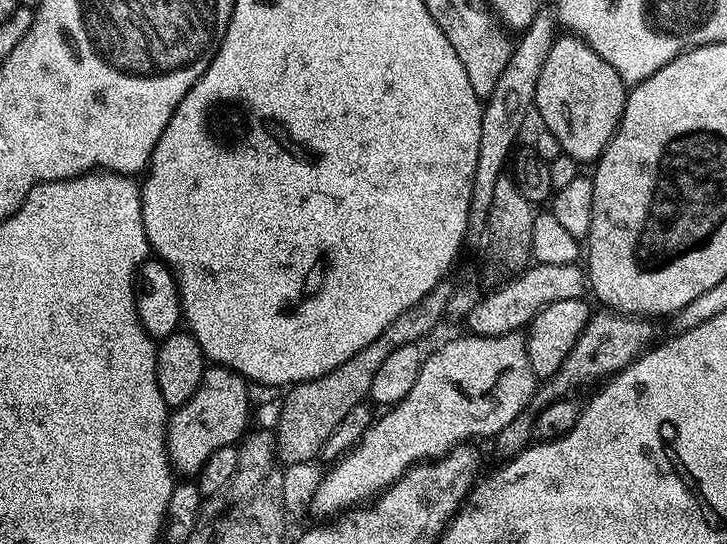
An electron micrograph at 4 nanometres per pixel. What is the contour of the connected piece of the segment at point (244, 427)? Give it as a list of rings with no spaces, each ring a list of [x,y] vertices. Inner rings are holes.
[[[219,366],[205,367],[204,377],[196,393],[182,407],[175,409],[171,413],[168,422],[169,459],[177,473],[199,473],[202,465],[210,458],[210,454],[214,454],[214,450],[218,450],[222,446],[236,444],[249,431],[250,404],[248,408],[248,388],[250,388],[249,381],[228,368]]]

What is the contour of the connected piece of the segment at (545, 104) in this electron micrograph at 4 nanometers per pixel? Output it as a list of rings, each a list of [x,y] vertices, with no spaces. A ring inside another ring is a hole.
[[[575,34],[561,35],[550,46],[550,54],[542,66],[542,74],[538,74],[536,83],[536,102],[534,105],[535,115],[540,115],[543,127],[550,134],[558,138],[563,155],[574,158],[578,162],[595,162],[599,160],[606,146],[612,141],[612,135],[624,113],[624,103],[628,101],[628,92],[624,79],[602,58],[587,42]]]

